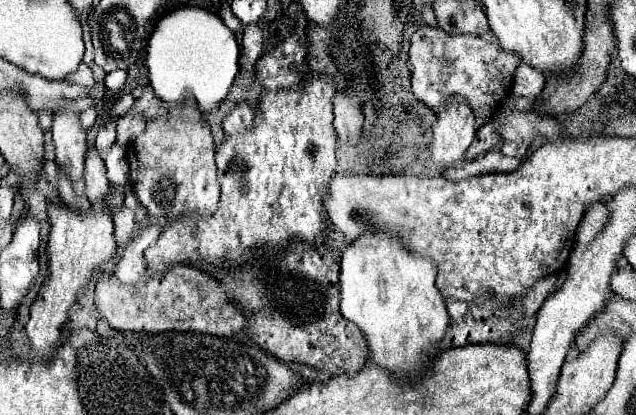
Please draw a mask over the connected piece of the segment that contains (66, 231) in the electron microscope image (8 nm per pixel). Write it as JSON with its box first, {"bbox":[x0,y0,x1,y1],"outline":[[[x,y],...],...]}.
{"bbox":[25,205,117,357],"outline":[[[49,205],[49,223],[51,223],[47,245],[49,277],[33,301],[31,319],[25,327],[31,347],[41,357],[49,357],[53,347],[57,345],[61,337],[61,327],[67,319],[67,311],[77,301],[77,295],[89,283],[93,269],[99,267],[101,263],[111,261],[117,251],[113,235],[113,217],[107,209],[91,207],[89,211],[83,213],[77,209],[69,209],[65,205]]]}

